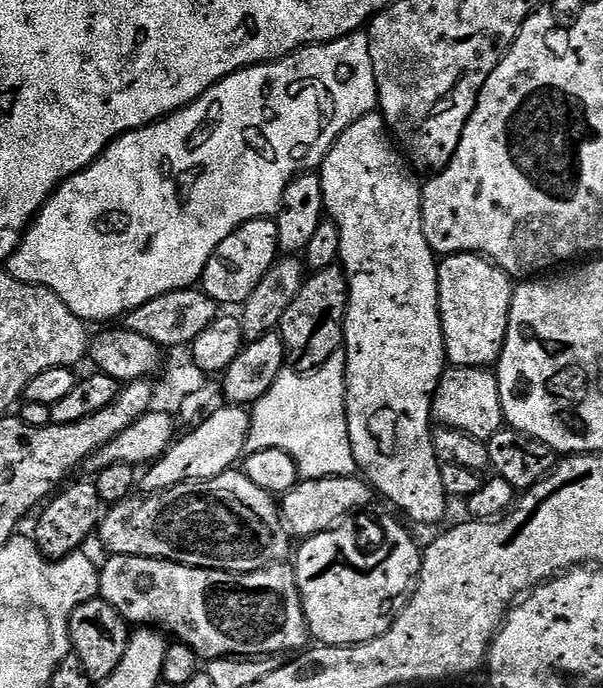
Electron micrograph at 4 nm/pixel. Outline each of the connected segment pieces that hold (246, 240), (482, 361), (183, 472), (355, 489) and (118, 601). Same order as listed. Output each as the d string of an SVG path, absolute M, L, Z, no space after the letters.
M275 219L251 220L230 234L216 247L214 254L210 254L210 262L206 262L204 273L200 275L199 283L202 290L218 306L236 304L242 306L258 290L258 282L266 278L273 264L277 263L281 255L278 246L278 226Z
M458 252L439 261L440 325L451 367L488 368L499 361L506 342L513 291L513 277L475 252Z
M217 407L211 414L205 415L193 427L197 427L193 432L186 433L184 437L181 435L171 448L165 450L163 456L147 465L145 472L148 473L145 476L143 473L142 476L142 488L145 488L145 493L159 494L167 492L169 488L176 488L179 484L218 478L218 474L235 469L241 463L248 446L252 417L247 407L223 407Z
M355 475L327 476L321 480L301 479L279 501L280 515L293 537L307 538L329 532L337 524L347 521L351 512L364 508L371 502L374 492L363 479Z
M109 555L107 559L100 568L99 599L114 606L114 610L118 610L120 617L129 625L151 626L165 633L173 632L179 643L190 645L196 655L205 661L273 658L279 652L296 654L305 647L304 639L309 639L310 633L304 623L304 607L300 604L300 592L296 588L296 569L291 563L281 562L260 572L245 572L240 579L231 572L191 568L158 558Z

